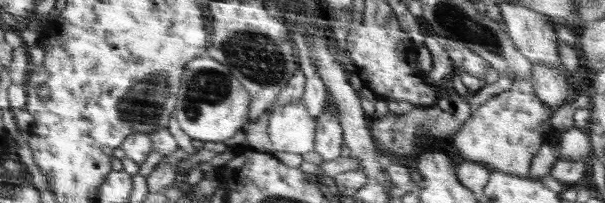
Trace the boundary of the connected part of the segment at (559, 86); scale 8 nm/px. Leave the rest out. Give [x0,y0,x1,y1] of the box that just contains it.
[531,65,568,110]

